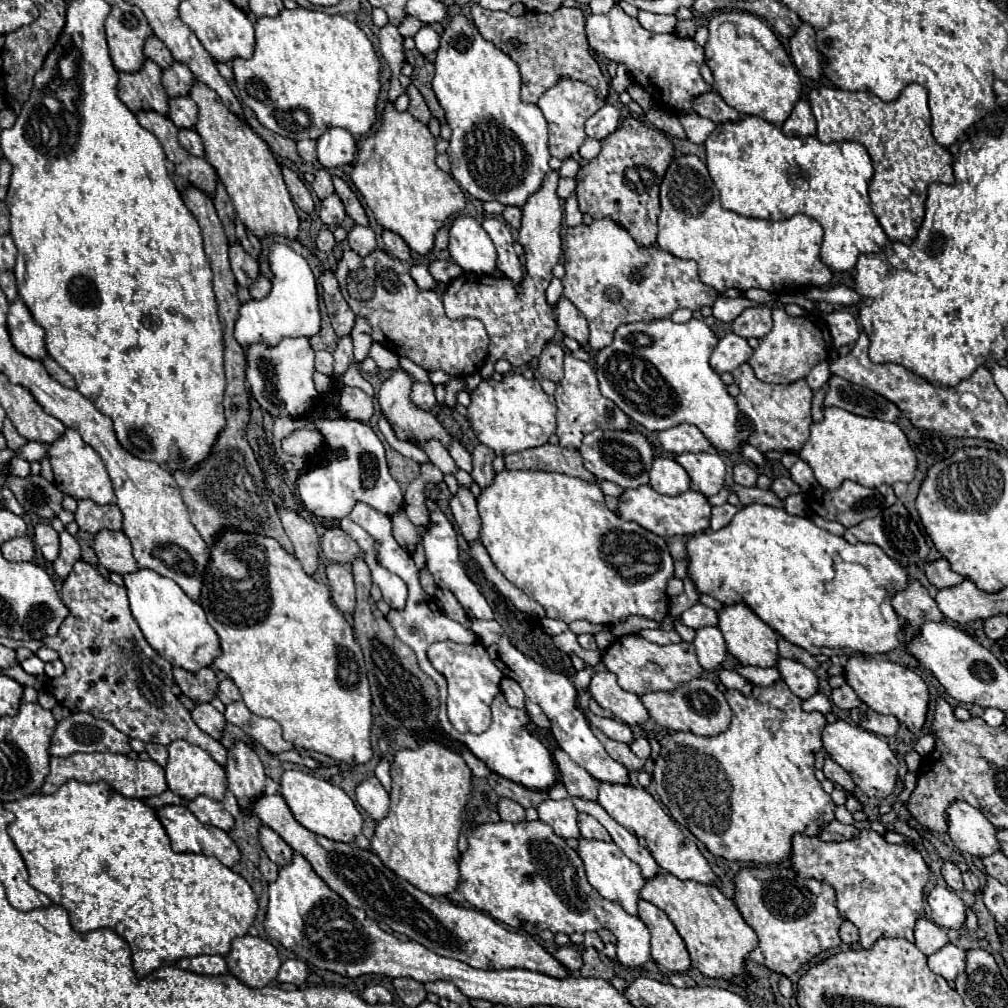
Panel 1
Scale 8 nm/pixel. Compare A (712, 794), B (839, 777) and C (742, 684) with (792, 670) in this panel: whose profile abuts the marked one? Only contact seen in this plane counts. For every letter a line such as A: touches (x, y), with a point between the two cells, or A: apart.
A: touches (791, 690)
B: apart
C: apart

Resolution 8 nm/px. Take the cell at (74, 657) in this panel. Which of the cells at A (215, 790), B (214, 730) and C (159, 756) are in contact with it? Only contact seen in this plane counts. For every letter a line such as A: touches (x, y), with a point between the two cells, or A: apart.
A: touches (200, 748)
B: touches (203, 730)
C: touches (157, 743)

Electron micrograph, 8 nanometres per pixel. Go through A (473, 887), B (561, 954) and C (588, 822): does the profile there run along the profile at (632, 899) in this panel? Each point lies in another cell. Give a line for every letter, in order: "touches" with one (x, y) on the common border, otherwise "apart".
A: touches (598, 891)
B: apart
C: touches (596, 839)

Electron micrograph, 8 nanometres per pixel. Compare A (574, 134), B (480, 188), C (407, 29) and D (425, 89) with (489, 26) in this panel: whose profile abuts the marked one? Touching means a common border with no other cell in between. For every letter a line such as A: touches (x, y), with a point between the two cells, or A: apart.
A: touches (574, 80)
B: touches (504, 54)
C: apart
D: apart

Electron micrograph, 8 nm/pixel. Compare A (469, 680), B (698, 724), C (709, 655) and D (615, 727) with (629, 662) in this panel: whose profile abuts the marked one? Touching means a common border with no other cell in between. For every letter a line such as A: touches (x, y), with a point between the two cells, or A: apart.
A: apart
B: touches (673, 690)
C: touches (697, 657)
D: apart

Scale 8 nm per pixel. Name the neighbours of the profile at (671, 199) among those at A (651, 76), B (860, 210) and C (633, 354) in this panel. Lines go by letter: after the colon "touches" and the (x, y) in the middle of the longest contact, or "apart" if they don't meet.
A: apart
B: touches (770, 219)
C: apart

